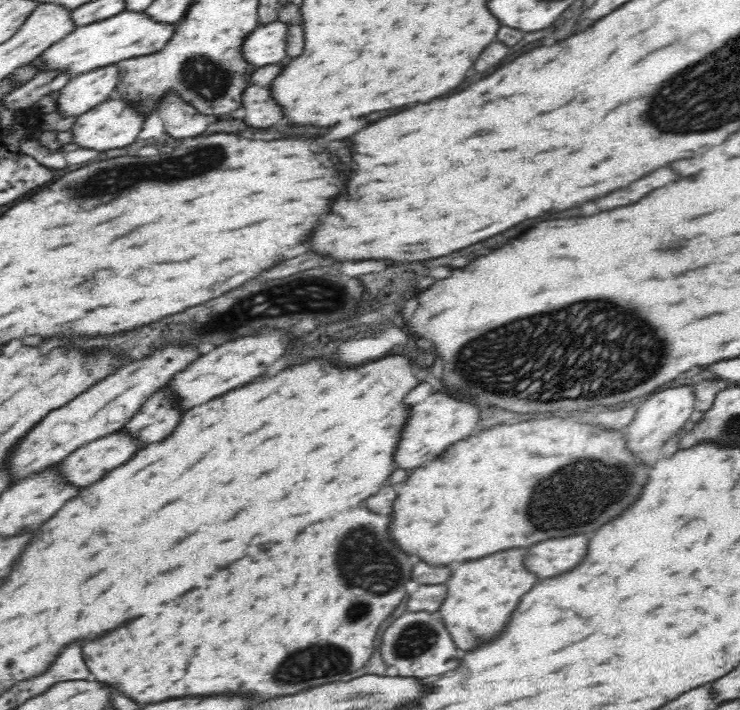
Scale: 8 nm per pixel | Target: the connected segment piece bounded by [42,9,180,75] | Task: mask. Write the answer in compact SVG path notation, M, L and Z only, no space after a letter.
M126 9L106 20L77 26L74 32L46 51L42 59L47 60L50 69L63 68L81 75L97 68L116 65L122 60L156 54L173 39L178 27L180 20L158 20L147 10Z

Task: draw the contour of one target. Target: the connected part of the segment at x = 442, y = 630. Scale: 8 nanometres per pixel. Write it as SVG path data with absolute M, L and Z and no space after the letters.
M408 611L383 630L379 650L388 665L396 666L402 676L436 676L460 664L460 650L446 627L446 621L427 611Z

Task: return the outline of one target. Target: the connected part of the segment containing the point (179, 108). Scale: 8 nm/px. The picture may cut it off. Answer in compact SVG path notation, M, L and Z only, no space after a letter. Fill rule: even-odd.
M166 90L153 103L152 110L166 126L166 135L176 139L192 138L208 128L208 115L202 114L175 90Z

